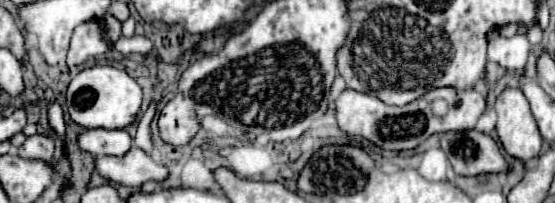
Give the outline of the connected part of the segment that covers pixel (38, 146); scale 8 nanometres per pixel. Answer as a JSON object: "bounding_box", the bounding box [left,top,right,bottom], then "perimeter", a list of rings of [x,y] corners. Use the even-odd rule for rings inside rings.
{"bounding_box":[16,134,54,162],"perimeter":[[[42,134],[28,136],[26,142],[16,152],[22,158],[42,158],[42,160],[50,162],[54,156],[54,138],[42,136]]]}

